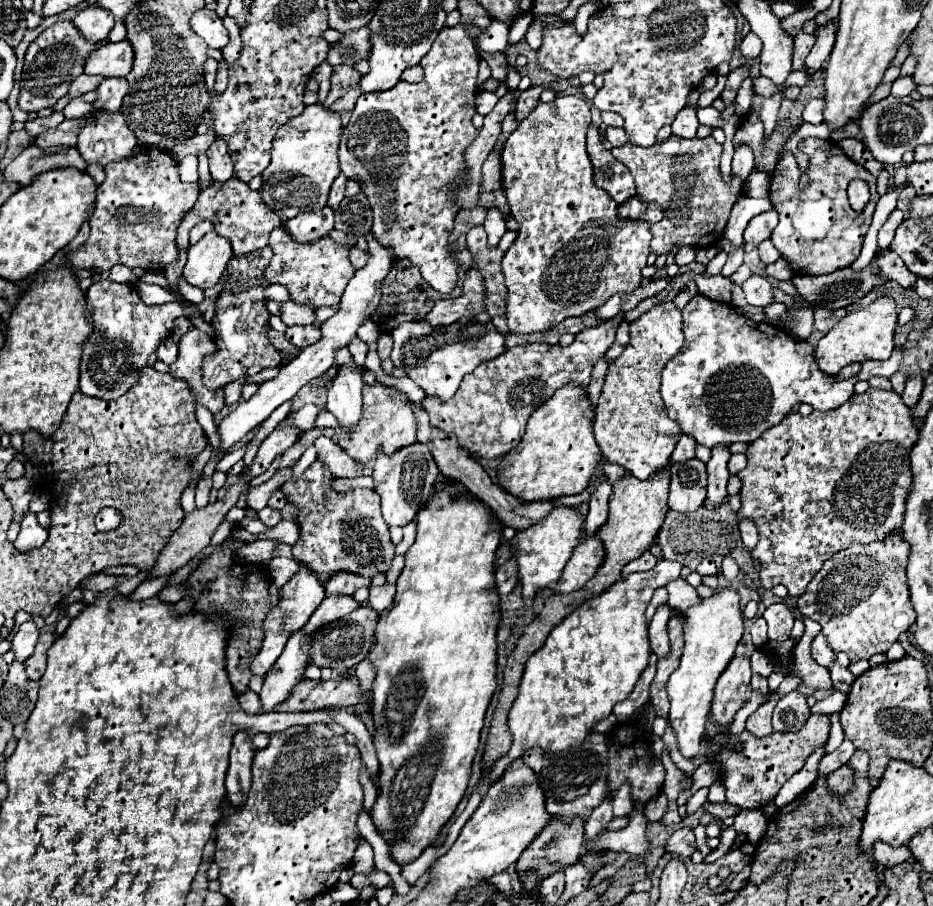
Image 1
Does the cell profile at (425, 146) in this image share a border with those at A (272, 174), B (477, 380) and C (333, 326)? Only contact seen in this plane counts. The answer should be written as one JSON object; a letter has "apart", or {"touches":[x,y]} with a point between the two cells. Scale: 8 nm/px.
{"A":{"touches":[337,149]},"B":"apart","C":{"touches":[384,245]}}

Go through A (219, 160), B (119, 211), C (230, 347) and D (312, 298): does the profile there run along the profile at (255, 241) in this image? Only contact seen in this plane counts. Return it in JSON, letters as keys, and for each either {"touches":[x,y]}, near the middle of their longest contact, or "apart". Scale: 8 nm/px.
{"A":{"touches":[224,181]},"B":{"touches":[180,221]},"C":{"touches":[250,251]},"D":{"touches":[271,232]}}

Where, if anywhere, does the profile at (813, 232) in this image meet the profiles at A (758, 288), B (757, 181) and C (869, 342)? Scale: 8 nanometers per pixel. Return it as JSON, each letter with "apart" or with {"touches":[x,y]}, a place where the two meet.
{"A":"apart","B":{"touches":[769,185]},"C":"apart"}

